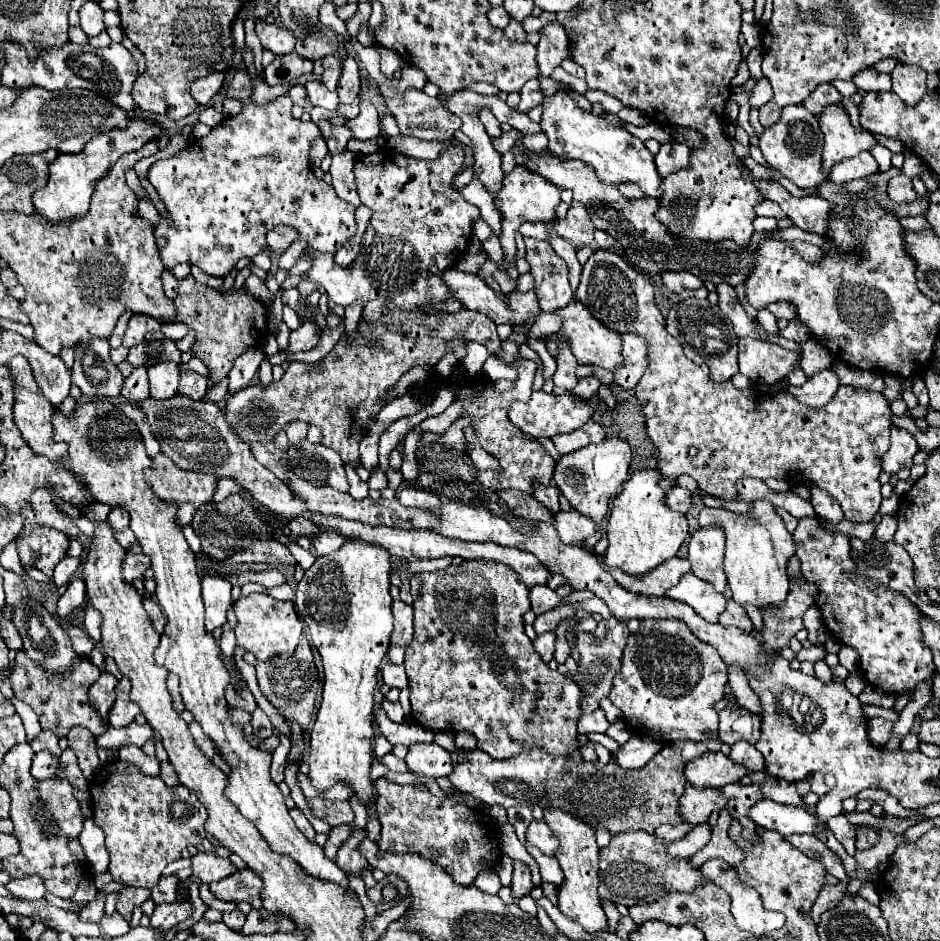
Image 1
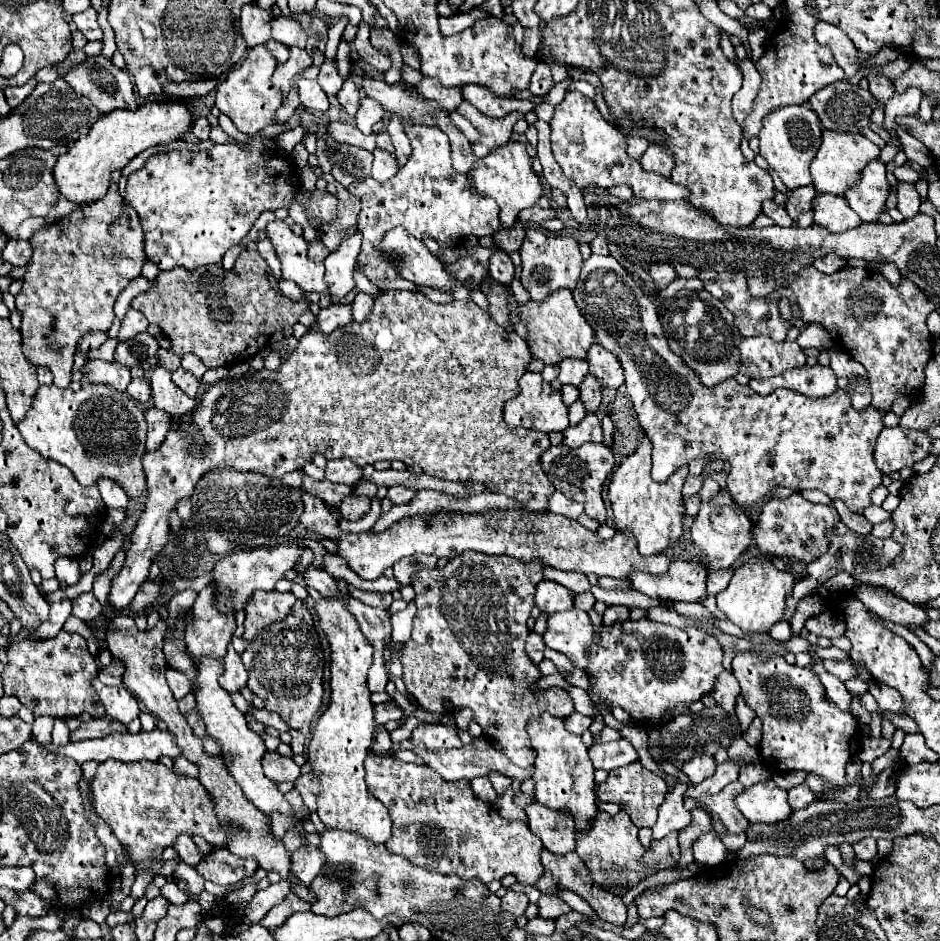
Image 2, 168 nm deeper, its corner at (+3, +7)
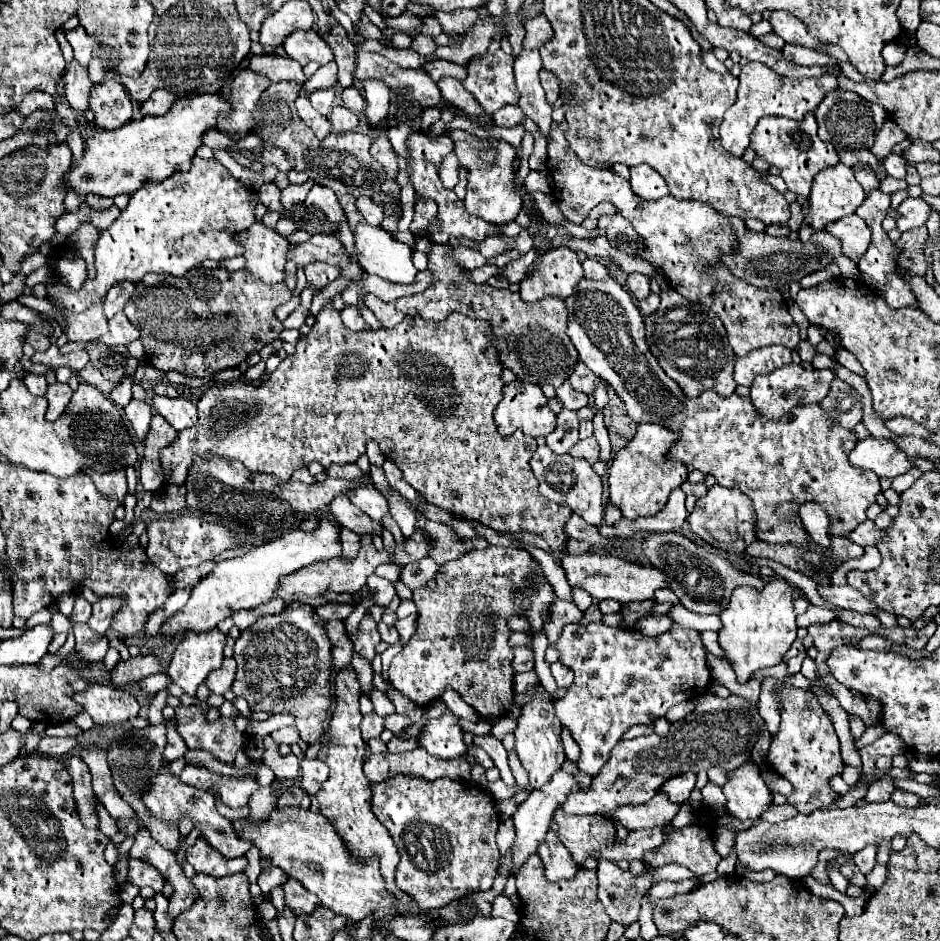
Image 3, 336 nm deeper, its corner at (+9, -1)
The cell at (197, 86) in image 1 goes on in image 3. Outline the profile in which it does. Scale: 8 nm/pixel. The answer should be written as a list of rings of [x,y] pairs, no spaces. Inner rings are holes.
[[[155,90],[151,98],[141,104],[141,116],[163,116],[173,106],[175,100],[177,96],[173,96],[171,92]]]

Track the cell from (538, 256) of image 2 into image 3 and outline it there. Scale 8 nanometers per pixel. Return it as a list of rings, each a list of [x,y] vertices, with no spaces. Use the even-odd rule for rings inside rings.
[[[549,250],[541,256],[537,272],[521,282],[521,298],[525,302],[537,302],[545,296],[567,298],[575,292],[581,278],[583,268],[573,250]]]

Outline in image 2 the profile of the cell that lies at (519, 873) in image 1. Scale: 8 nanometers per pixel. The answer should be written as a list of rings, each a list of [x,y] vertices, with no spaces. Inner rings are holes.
[[[507,890],[507,894],[503,896],[503,910],[513,910],[515,914],[517,914],[517,918],[525,912],[525,908],[529,906],[529,900],[527,900],[527,896],[525,894],[521,894],[521,892],[515,892],[515,890]]]

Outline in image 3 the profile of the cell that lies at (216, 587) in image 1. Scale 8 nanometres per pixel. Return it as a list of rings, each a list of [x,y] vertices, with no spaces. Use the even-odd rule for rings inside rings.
[[[213,628],[209,634],[185,634],[167,668],[167,676],[183,688],[185,694],[195,696],[195,690],[205,682],[207,674],[221,666],[223,646],[227,636]]]

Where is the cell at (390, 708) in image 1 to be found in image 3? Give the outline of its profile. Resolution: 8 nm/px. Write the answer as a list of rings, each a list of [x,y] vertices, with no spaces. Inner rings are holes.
[[[375,712],[363,716],[363,722],[361,722],[361,732],[363,732],[363,740],[369,742],[371,738],[379,736],[383,732],[383,718],[377,716]]]

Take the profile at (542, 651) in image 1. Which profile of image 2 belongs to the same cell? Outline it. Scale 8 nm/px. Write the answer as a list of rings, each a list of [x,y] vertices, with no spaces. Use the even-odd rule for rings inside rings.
[[[531,632],[529,638],[527,638],[527,648],[525,648],[525,650],[527,650],[529,658],[531,658],[535,664],[539,664],[539,662],[543,660],[543,650],[545,650],[543,636],[537,634],[537,632]]]

